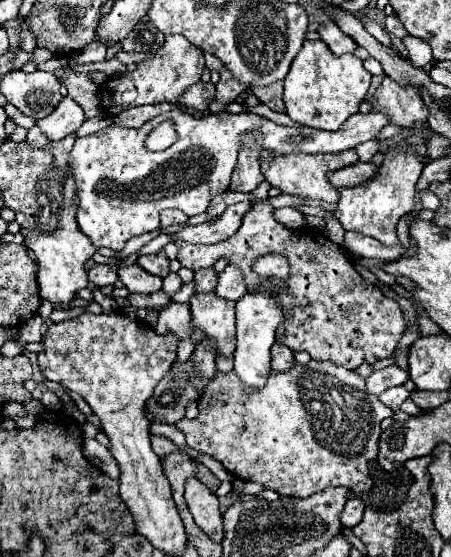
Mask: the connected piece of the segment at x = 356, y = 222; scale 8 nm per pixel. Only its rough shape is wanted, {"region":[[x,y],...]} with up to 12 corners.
{"region":[[387,151],[377,177],[339,189],[331,215],[345,231],[401,245],[397,221],[415,207],[425,165],[417,153]]}

